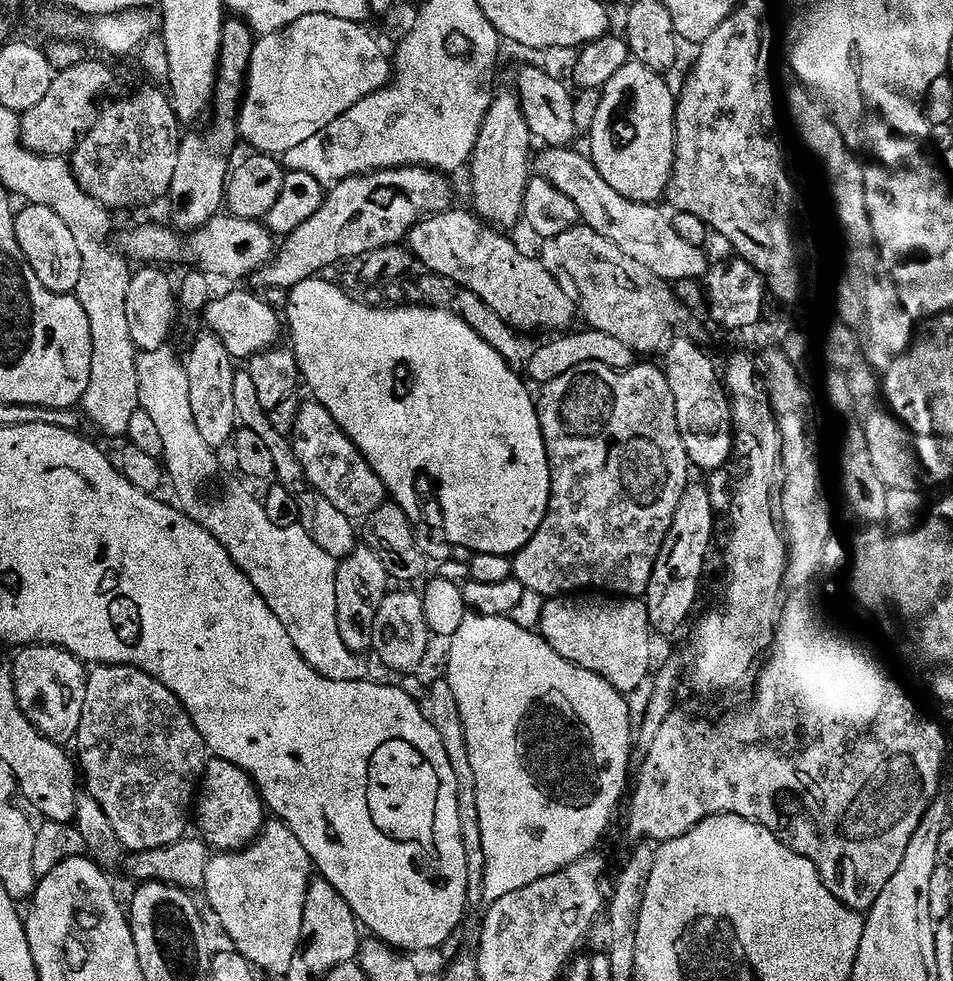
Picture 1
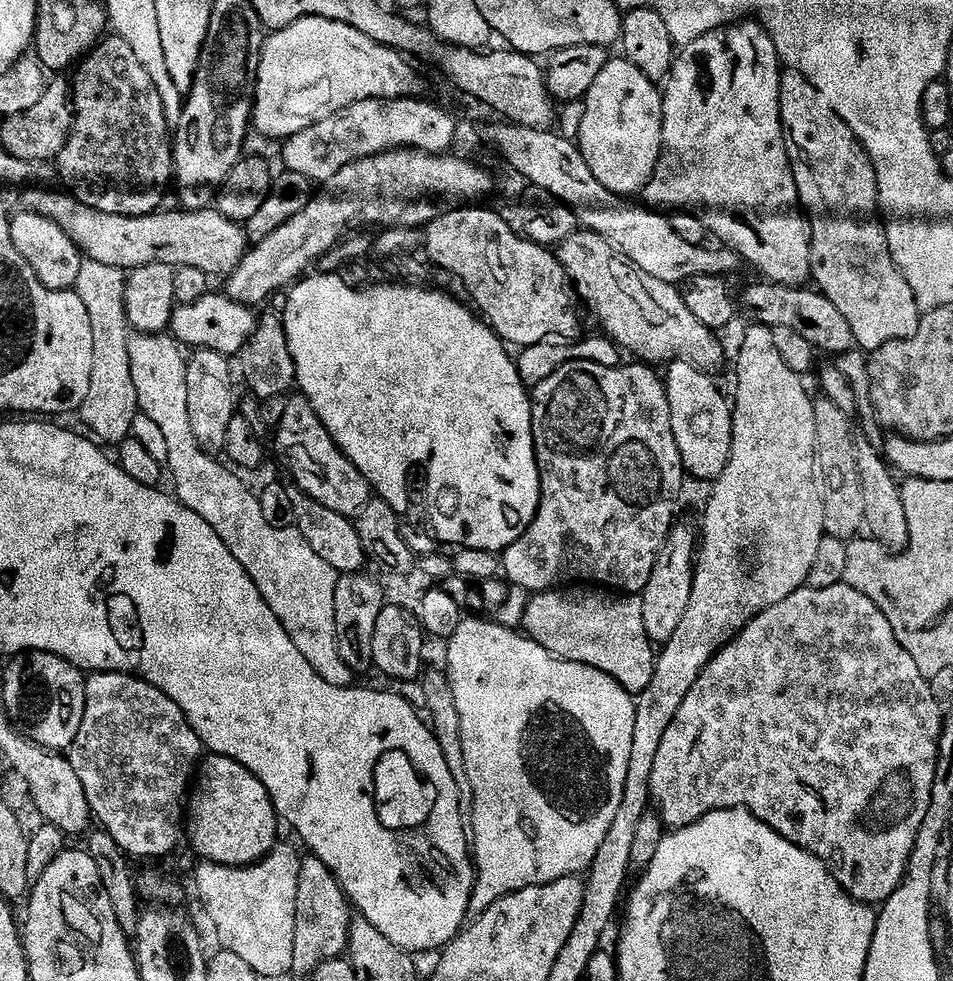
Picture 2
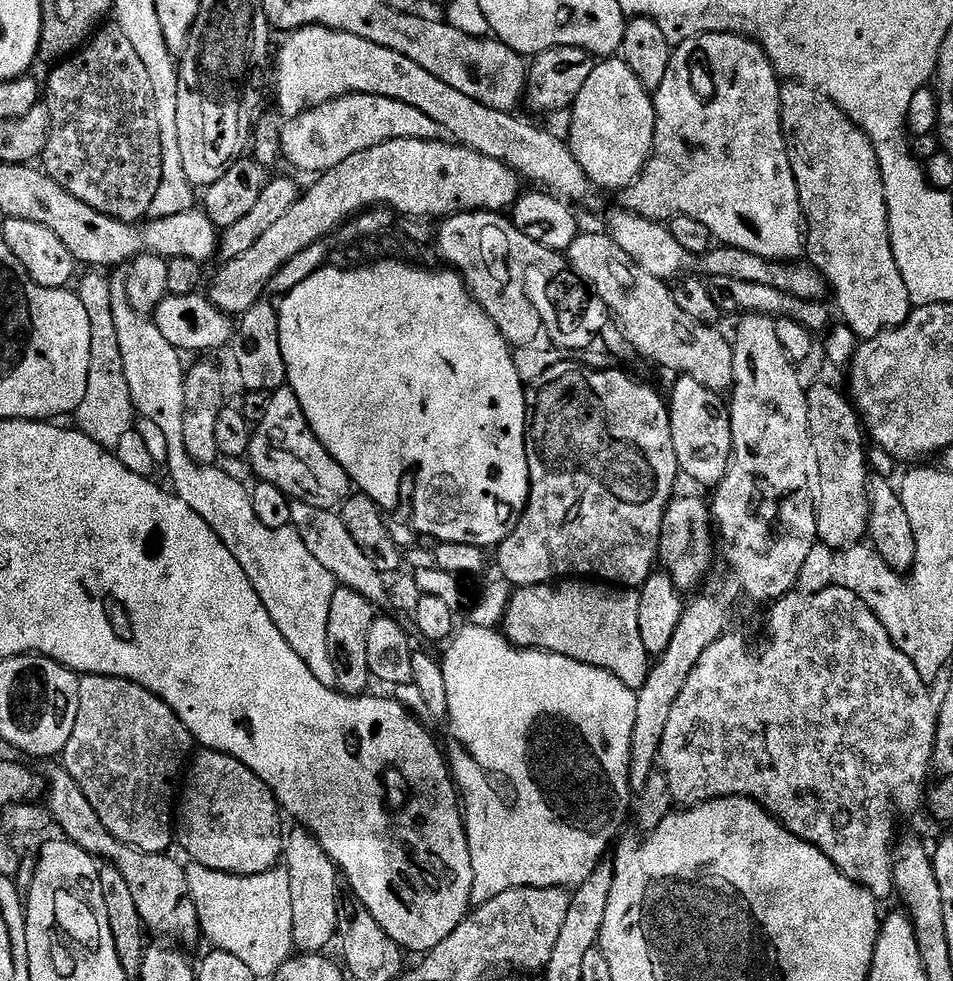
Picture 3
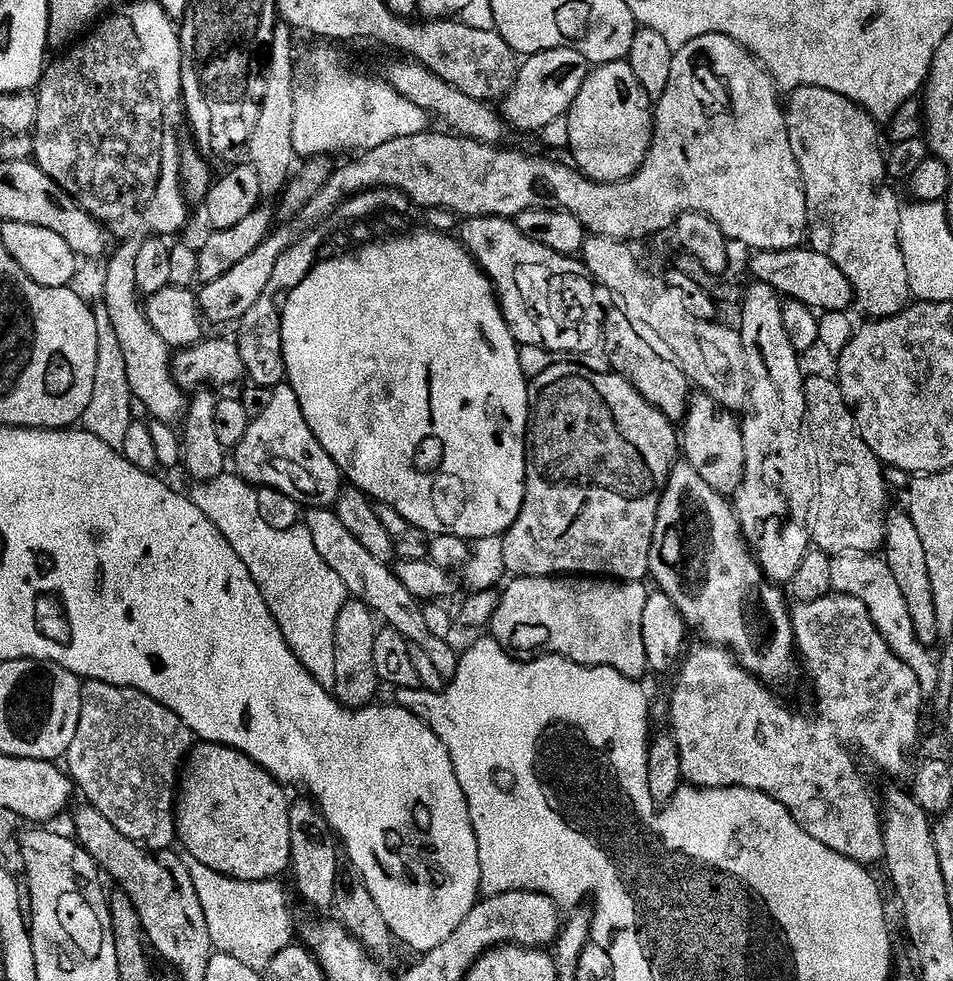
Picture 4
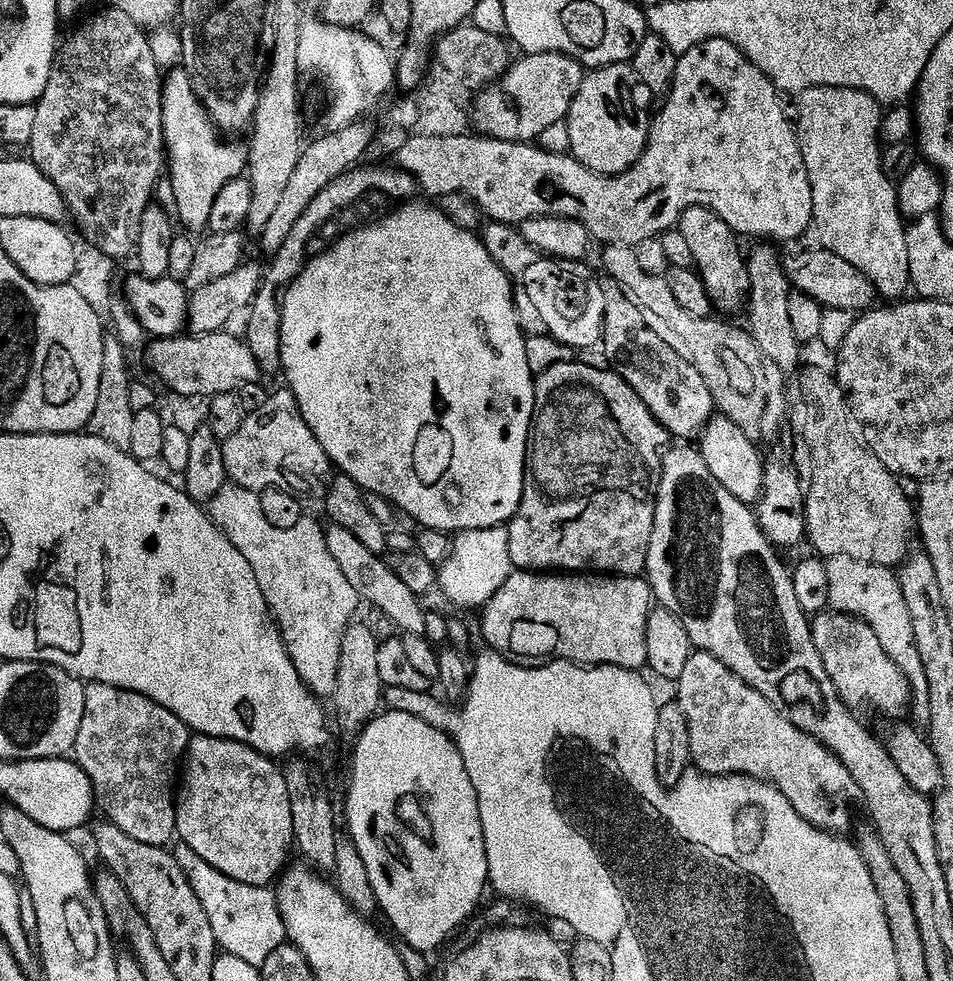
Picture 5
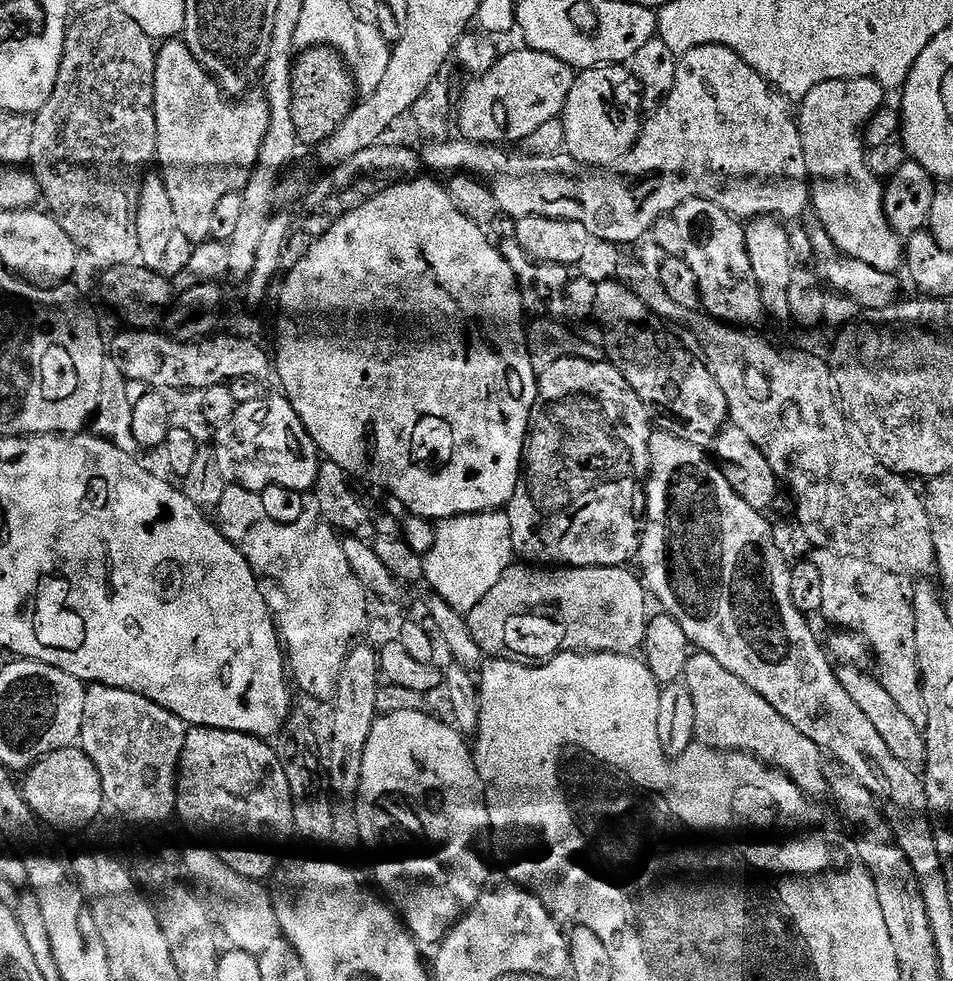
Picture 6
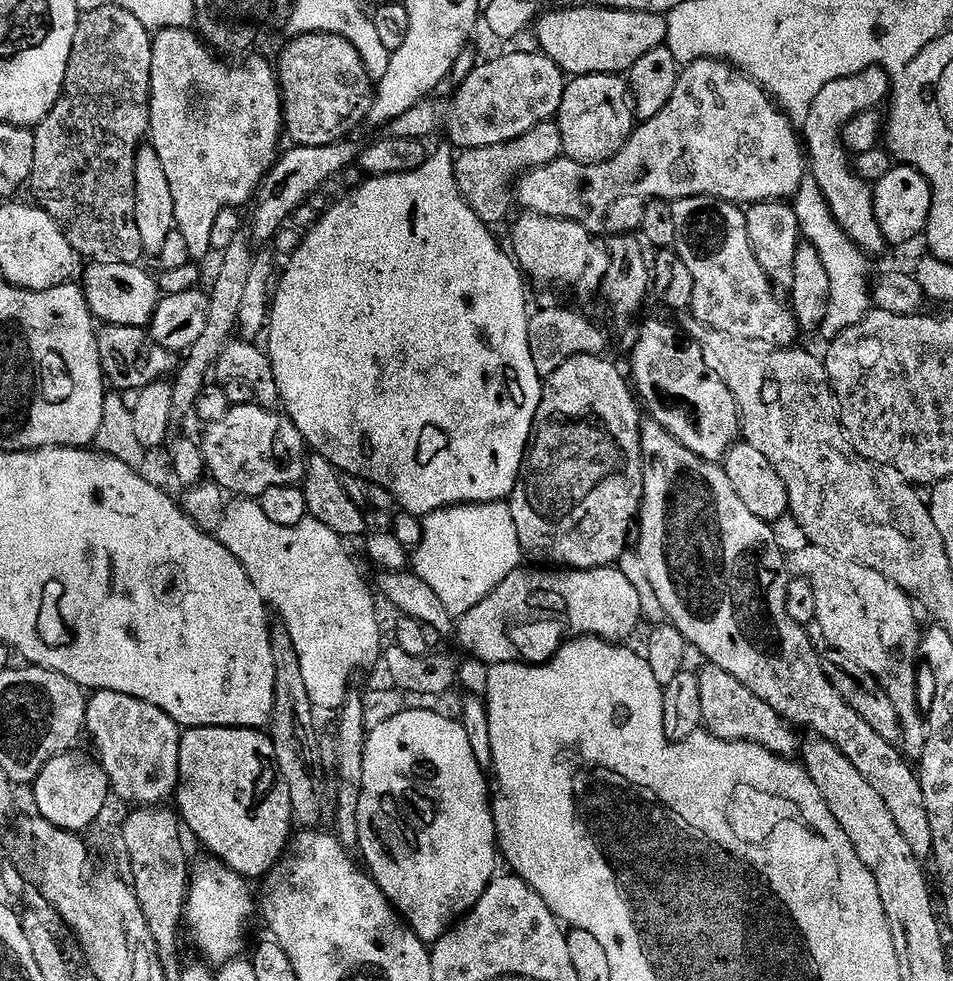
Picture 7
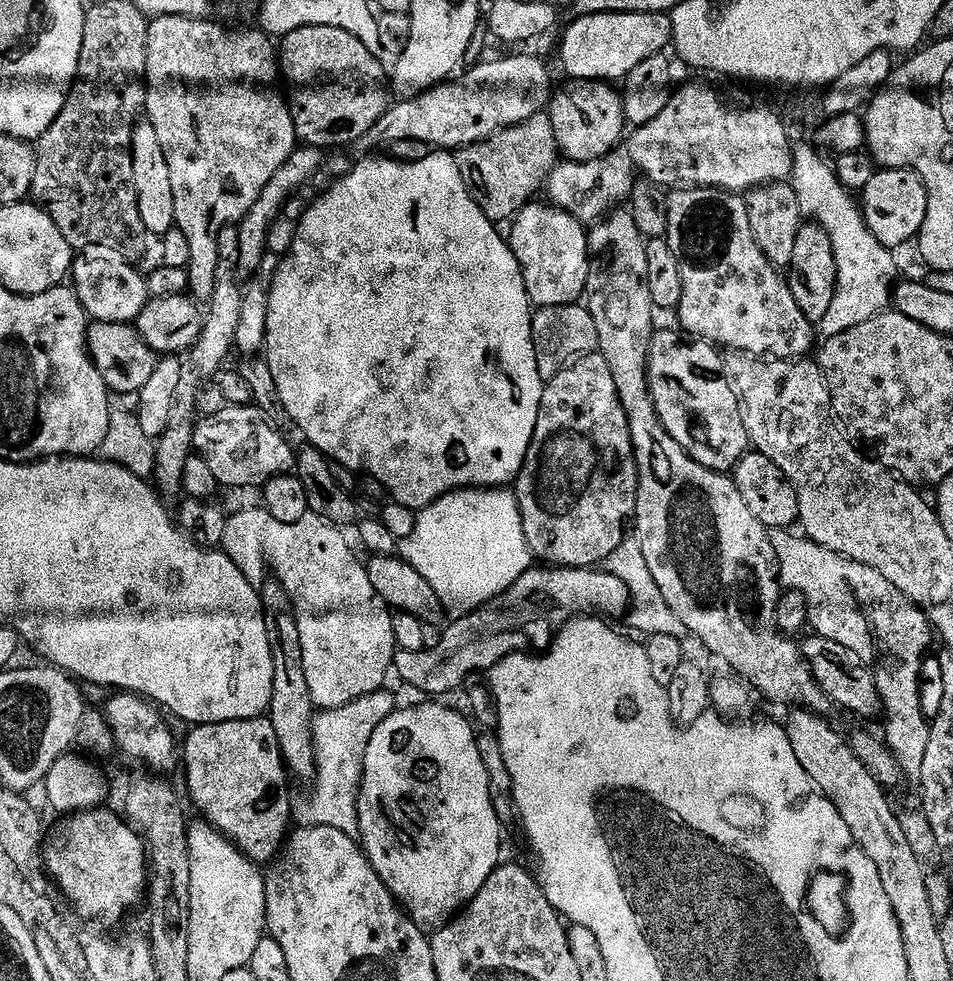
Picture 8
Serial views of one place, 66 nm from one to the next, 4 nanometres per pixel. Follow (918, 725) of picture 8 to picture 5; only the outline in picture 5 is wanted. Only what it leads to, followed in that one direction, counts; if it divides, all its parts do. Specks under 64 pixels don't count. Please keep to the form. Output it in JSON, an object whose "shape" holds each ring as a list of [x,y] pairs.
{"shape":[[[834,556],[827,561],[828,573],[830,574],[830,598],[828,599],[828,608],[833,612],[846,612],[849,616],[856,616],[864,620],[874,630],[878,636],[878,642],[882,642],[882,650],[898,666],[898,670],[908,681],[911,691],[915,693],[914,700],[920,703],[920,706],[927,705],[928,694],[925,691],[925,674],[922,660],[916,649],[916,643],[912,637],[912,629],[906,610],[906,602],[902,598],[902,590],[897,573],[891,567],[878,564],[868,564],[865,560],[852,560],[848,556]]]}

